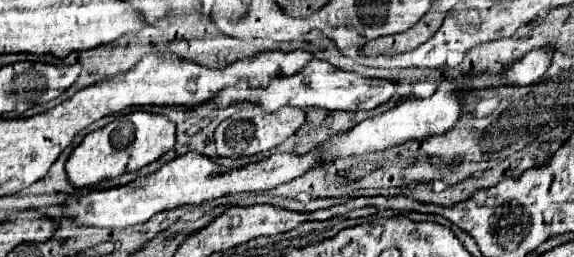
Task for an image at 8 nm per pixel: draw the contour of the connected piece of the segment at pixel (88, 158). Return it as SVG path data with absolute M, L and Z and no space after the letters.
M130 112L120 122L110 122L100 130L90 132L82 144L70 154L66 172L70 184L84 188L94 186L104 178L116 178L124 172L140 170L142 166L158 160L176 144L176 124L166 114L156 112Z

